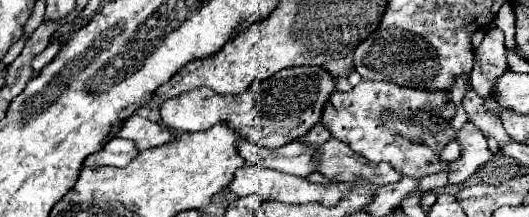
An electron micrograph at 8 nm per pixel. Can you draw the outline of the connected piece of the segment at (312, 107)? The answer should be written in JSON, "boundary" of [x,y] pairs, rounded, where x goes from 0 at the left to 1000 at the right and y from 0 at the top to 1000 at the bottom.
{"boundary":[[[605,300],[548,309],[518,336],[510,364],[480,373],[457,438],[412,438],[401,410],[378,401],[340,447],[306,475],[306,567],[340,613],[371,613],[405,585],[408,567],[431,558],[431,576],[465,650],[484,659],[499,687],[537,677],[563,631],[578,622],[601,558],[620,438],[635,419],[631,346]]]}

